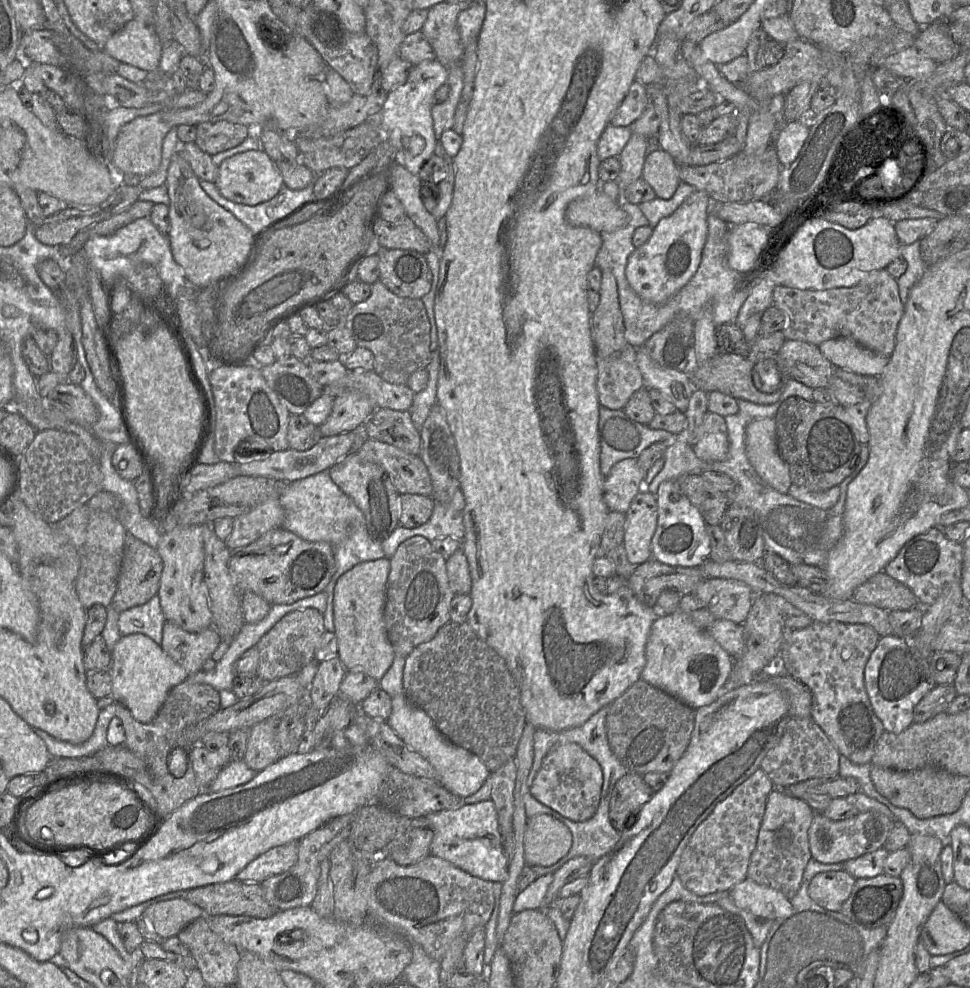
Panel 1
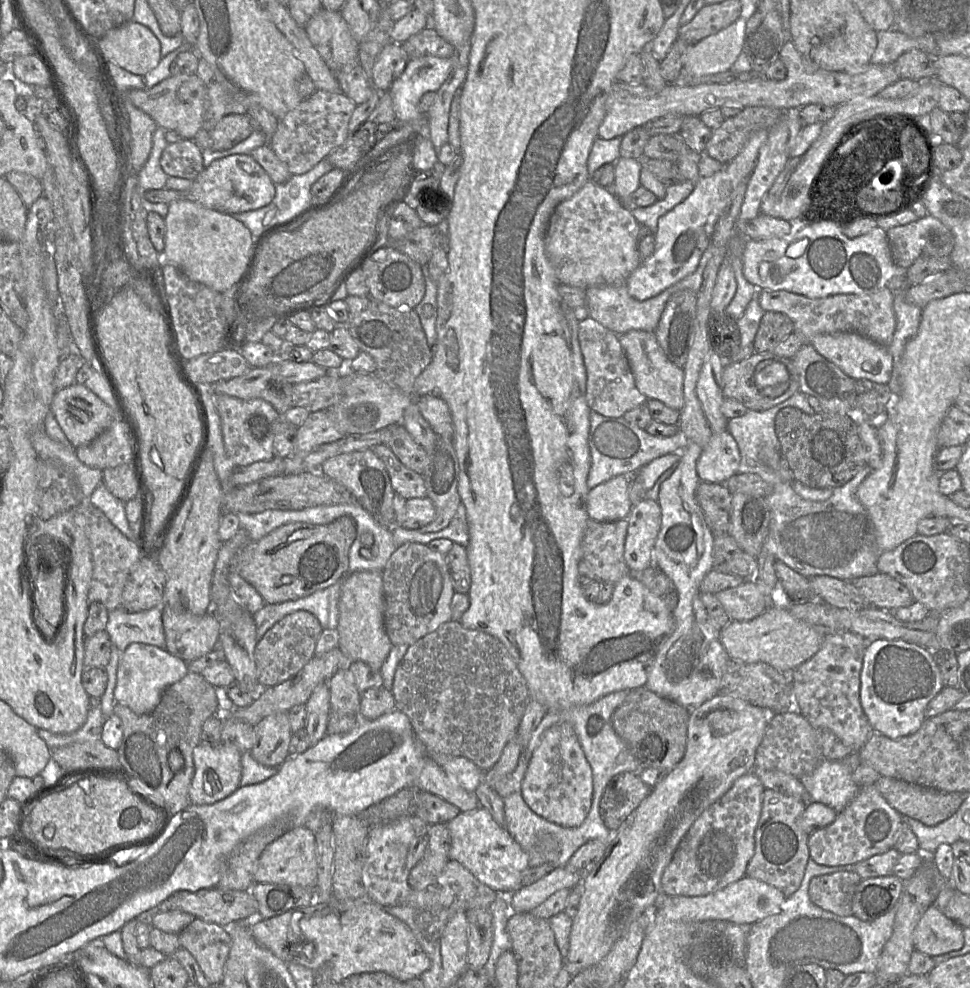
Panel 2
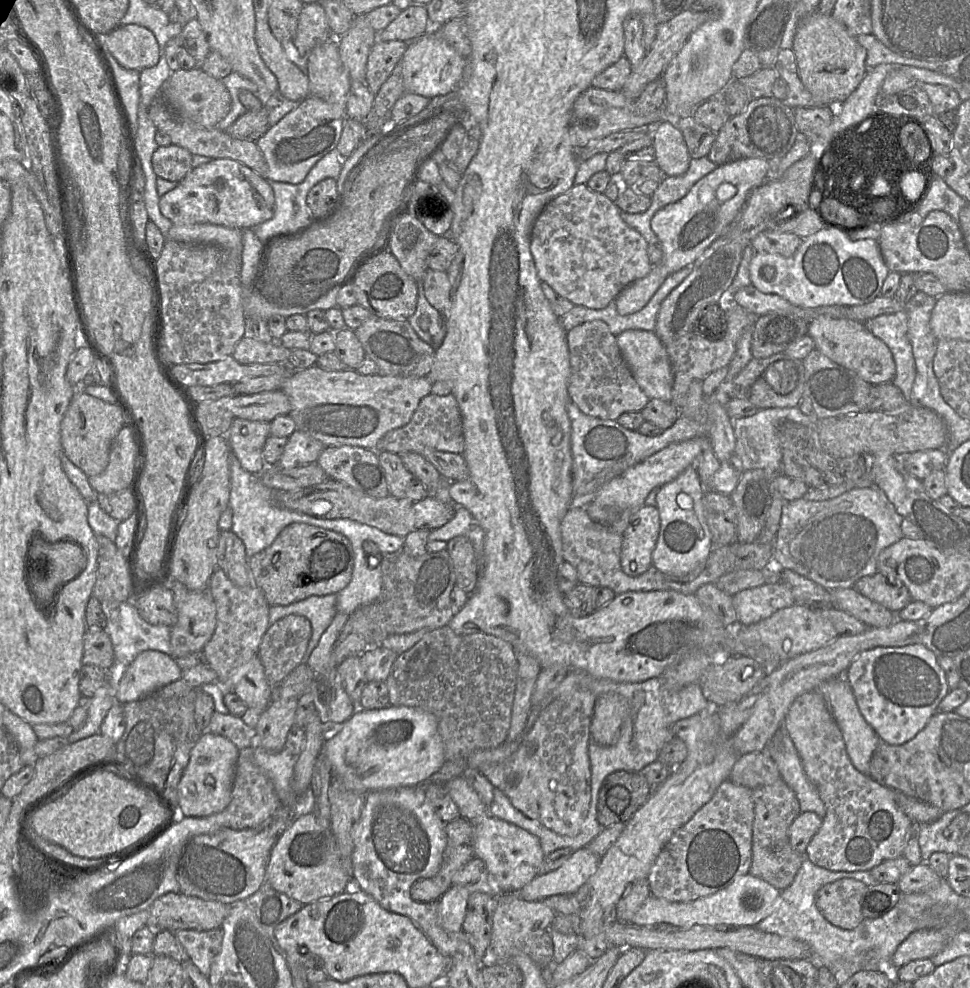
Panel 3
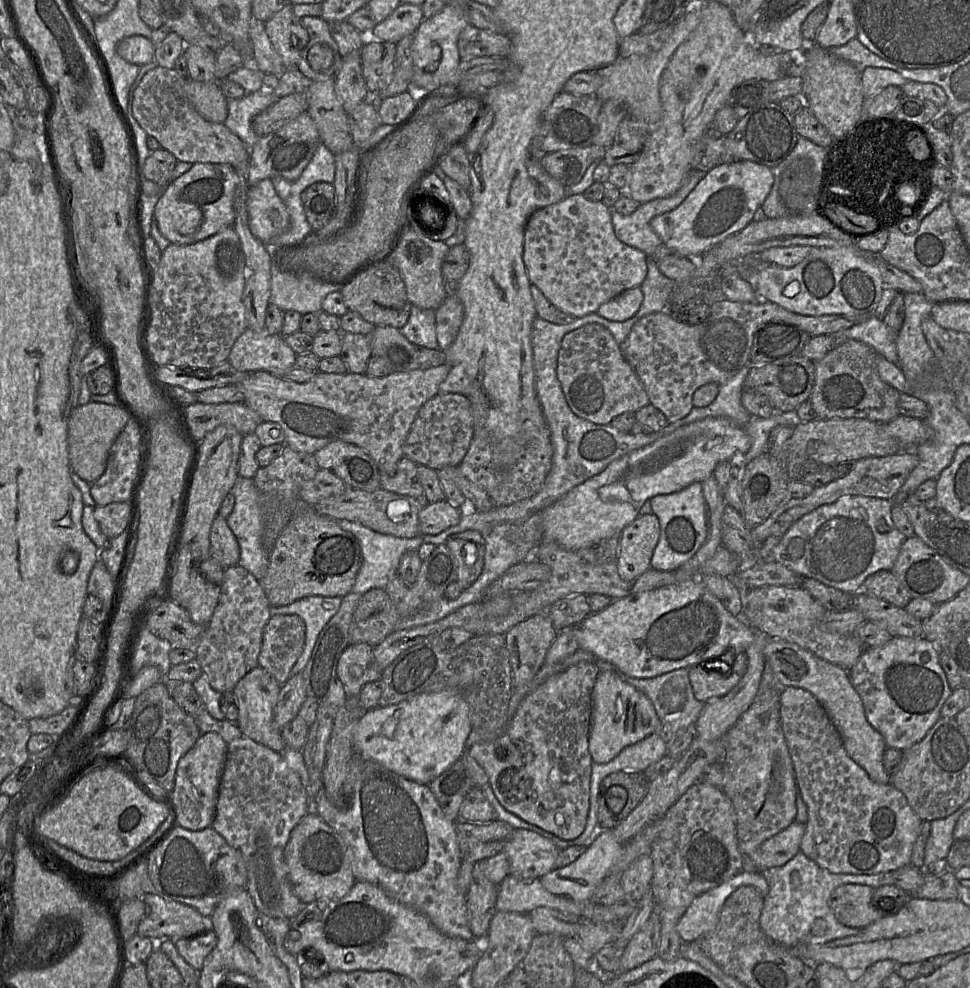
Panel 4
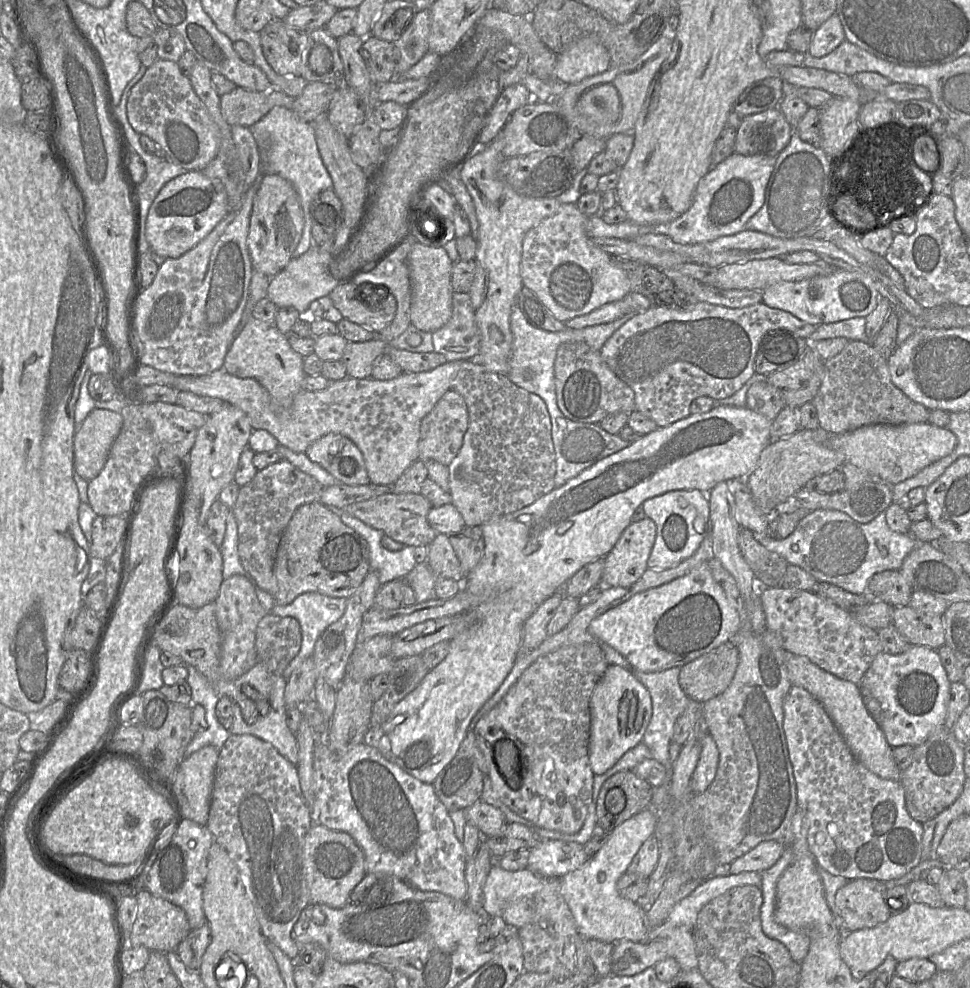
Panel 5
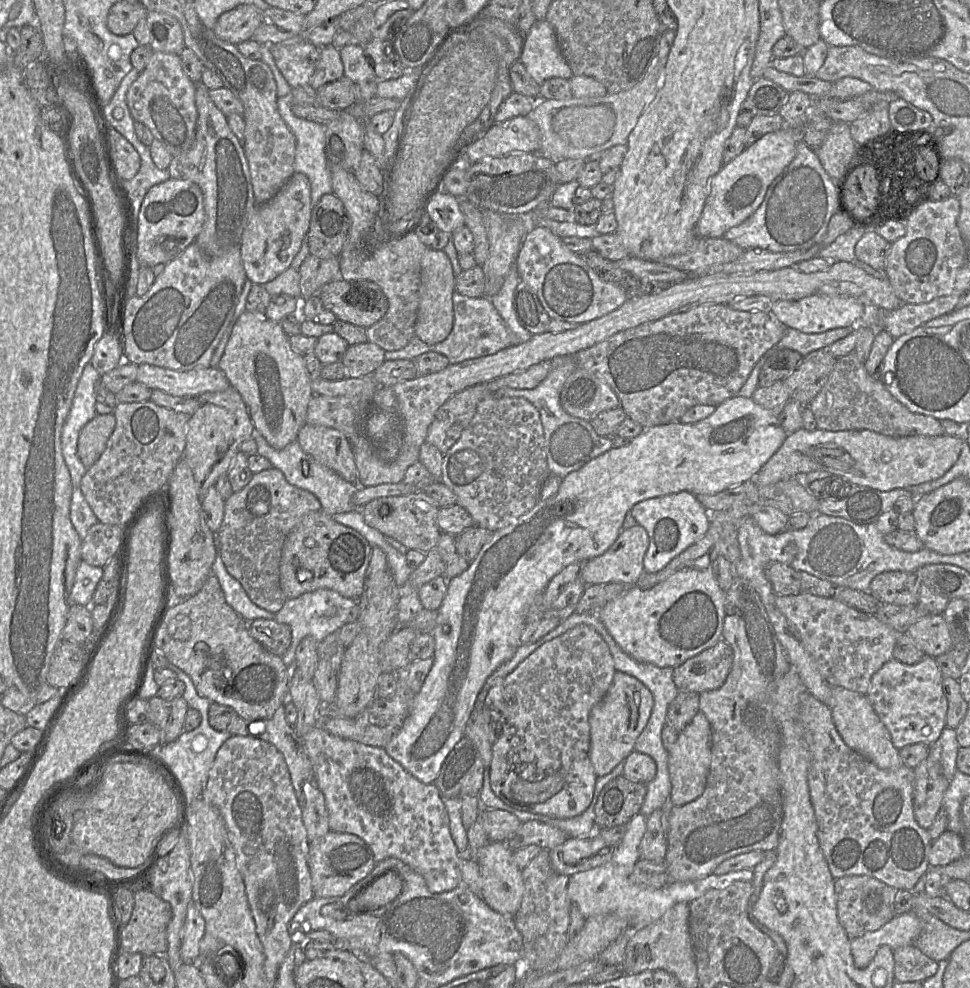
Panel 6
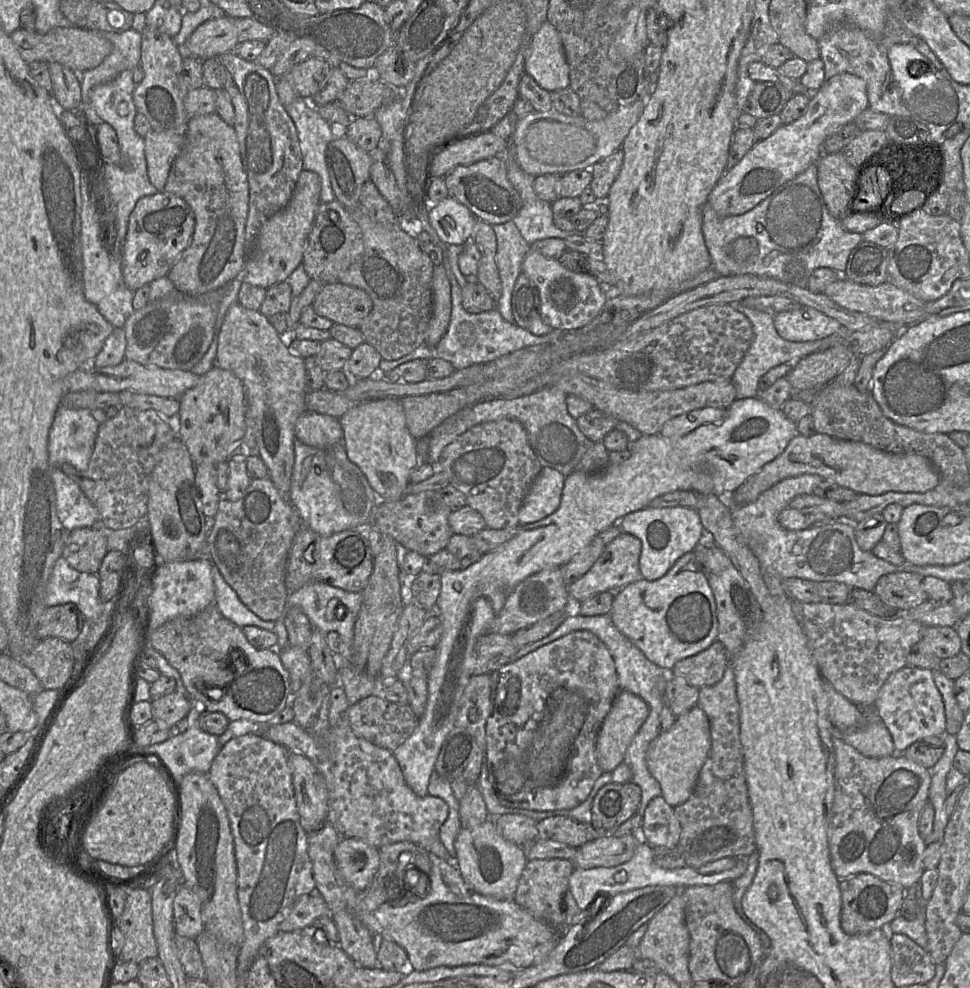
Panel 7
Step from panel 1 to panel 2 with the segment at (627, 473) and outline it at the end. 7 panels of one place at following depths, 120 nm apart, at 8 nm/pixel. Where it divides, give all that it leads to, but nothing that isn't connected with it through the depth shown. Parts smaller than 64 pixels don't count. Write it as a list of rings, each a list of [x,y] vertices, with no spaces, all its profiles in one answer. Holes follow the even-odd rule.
[[[615,476],[588,492],[586,510],[589,519],[617,521],[626,519],[632,504],[628,494],[629,476]]]

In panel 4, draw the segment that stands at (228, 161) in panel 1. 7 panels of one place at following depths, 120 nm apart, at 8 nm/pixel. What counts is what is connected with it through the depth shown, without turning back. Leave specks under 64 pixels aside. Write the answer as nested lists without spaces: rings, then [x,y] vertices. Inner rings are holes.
[[[196,163],[163,187],[154,208],[154,219],[160,233],[171,243],[190,245],[209,238],[227,227],[233,227],[233,199],[240,174],[230,164]],[[263,179],[258,184],[249,186],[247,210],[250,231],[263,244],[290,228],[290,215],[271,179]]]

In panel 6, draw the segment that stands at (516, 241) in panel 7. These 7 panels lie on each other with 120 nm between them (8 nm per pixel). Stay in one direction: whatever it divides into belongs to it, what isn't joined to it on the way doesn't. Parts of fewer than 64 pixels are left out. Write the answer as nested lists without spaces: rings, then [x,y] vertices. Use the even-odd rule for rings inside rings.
[[[514,263],[506,275],[503,286],[490,299],[508,329],[515,336],[515,345],[527,342],[532,337],[532,334],[520,323],[514,308],[514,295],[519,281],[517,264]]]

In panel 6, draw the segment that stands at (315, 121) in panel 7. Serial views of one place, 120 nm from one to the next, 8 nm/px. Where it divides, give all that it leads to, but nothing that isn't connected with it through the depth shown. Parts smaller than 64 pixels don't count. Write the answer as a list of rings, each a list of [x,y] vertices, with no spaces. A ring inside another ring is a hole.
[[[291,94],[278,98],[277,105],[282,119],[296,138],[294,171],[307,176],[311,186],[311,206],[314,207],[322,195],[333,193],[329,163],[325,153],[326,125],[297,117],[292,112]]]

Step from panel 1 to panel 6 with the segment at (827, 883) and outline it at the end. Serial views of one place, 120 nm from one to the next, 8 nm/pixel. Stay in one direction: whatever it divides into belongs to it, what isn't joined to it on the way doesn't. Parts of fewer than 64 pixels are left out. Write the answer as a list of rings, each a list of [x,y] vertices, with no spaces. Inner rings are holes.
[[[848,875],[835,879],[837,915],[850,939],[878,930],[895,915],[892,908],[895,889],[866,875]]]

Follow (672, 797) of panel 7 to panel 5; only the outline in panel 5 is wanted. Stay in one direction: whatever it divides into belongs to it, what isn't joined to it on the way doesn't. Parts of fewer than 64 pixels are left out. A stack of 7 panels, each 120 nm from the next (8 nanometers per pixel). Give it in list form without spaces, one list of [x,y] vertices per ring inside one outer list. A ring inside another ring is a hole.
[[[709,733],[702,738],[701,745],[700,757],[690,780],[692,794],[705,791],[715,778],[718,768],[719,751]]]

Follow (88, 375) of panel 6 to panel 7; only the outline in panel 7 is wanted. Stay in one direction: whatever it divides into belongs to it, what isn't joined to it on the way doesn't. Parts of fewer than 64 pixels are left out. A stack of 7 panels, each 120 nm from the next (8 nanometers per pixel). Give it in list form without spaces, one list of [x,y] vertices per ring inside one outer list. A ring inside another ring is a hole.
[[[60,405],[48,435],[48,456],[51,467],[60,468],[64,463],[69,463],[74,468],[84,467],[84,461],[90,461],[92,456],[99,426],[100,423],[93,418],[90,409],[68,409]]]

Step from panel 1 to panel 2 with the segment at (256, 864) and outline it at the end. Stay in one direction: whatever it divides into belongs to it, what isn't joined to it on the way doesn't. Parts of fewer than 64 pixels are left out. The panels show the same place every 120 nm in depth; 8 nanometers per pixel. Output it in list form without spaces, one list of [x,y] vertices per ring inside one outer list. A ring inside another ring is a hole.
[[[306,826],[295,827],[288,830],[282,836],[271,842],[262,852],[254,873],[255,883],[275,883],[287,884],[310,888],[315,891],[316,900],[316,883],[318,876],[318,864],[316,857],[316,837],[315,834]]]

